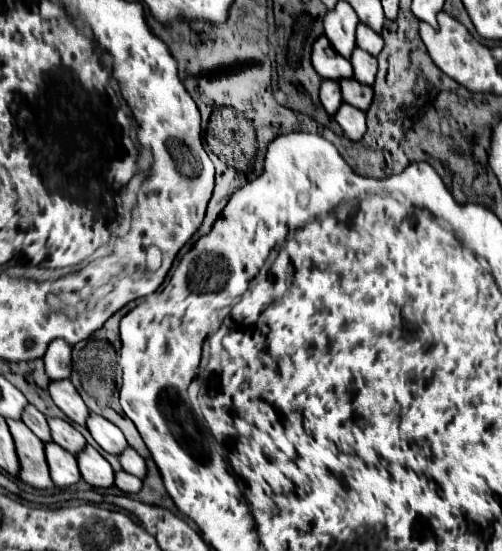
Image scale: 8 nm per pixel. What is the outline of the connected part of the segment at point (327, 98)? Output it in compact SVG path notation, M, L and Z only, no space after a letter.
M322 81L320 87L320 101L324 105L324 109L328 111L328 115L334 115L338 111L338 107L342 105L342 93L340 93L340 85L336 81Z

